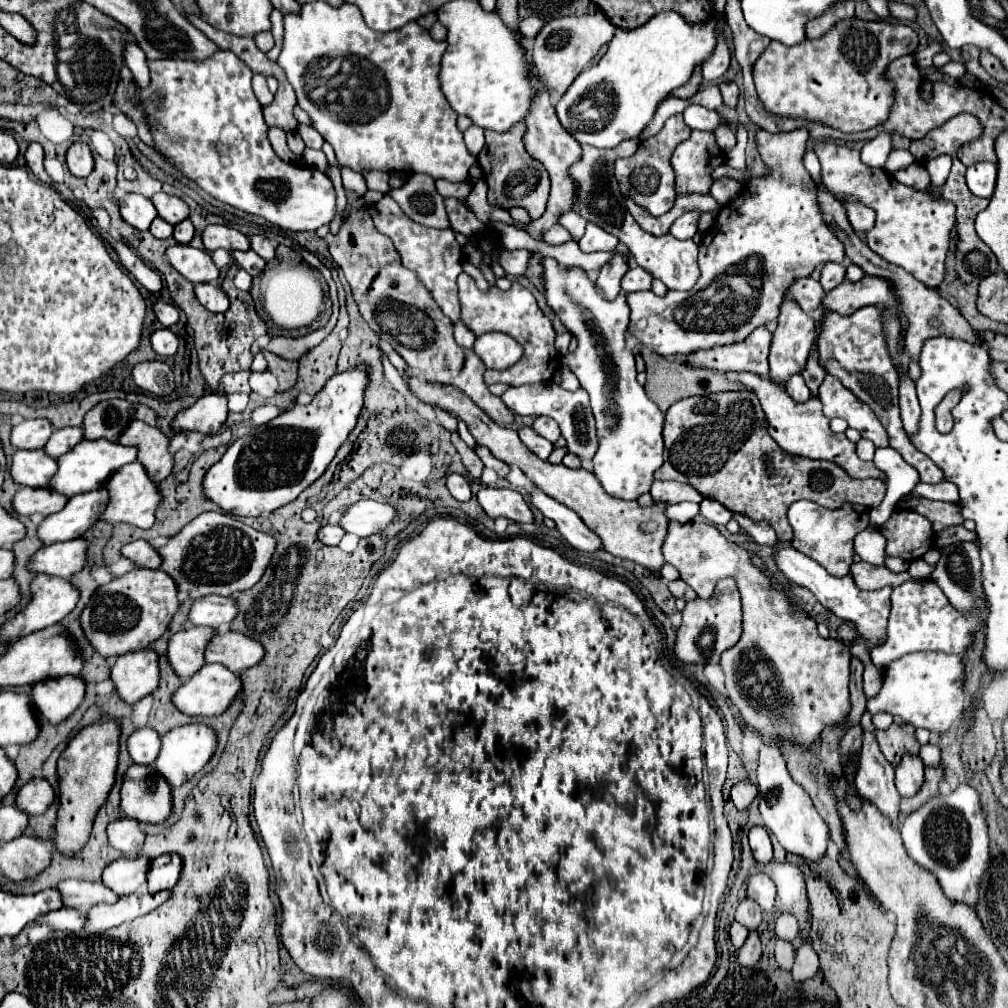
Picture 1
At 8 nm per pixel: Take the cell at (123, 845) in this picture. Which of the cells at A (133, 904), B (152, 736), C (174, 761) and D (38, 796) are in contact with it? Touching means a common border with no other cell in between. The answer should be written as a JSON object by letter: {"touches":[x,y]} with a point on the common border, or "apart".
{"A":"apart","B":"apart","C":"apart","D":"apart"}

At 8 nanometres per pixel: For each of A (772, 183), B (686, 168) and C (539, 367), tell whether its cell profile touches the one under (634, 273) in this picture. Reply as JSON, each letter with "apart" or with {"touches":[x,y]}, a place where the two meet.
{"A":{"touches":[637,291]},"B":"apart","C":"apart"}

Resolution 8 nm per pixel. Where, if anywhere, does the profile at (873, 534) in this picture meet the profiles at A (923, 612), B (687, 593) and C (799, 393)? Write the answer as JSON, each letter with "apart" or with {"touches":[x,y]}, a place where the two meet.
{"A":"apart","B":"apart","C":"apart"}

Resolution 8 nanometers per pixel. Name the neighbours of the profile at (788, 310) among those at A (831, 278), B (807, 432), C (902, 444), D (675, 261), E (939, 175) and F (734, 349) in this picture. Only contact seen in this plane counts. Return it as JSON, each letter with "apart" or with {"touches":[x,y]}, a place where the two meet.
{"A":"apart","B":{"touches":[775,382]},"C":{"touches":[815,334]},"D":"apart","E":"apart","F":{"touches":[769,352]}}

